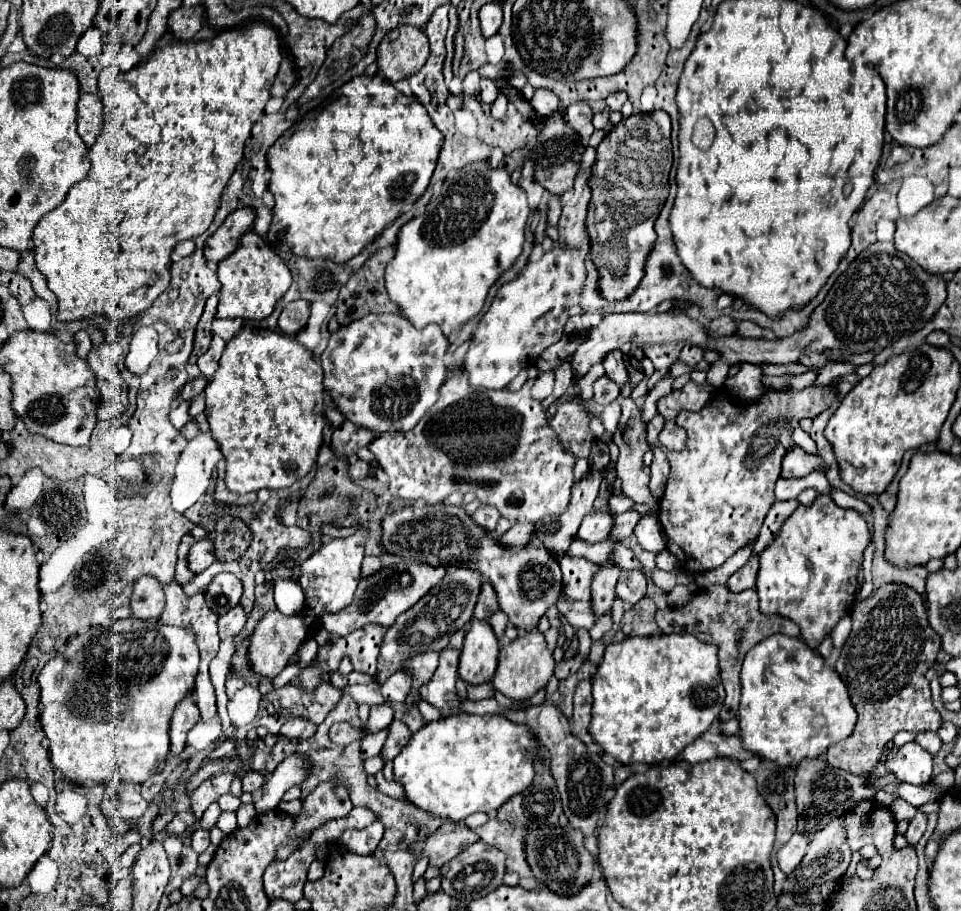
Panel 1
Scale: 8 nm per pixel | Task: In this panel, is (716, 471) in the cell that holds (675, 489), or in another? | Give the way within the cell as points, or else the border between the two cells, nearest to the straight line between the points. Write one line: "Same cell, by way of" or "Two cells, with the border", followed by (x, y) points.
Same cell, by way of (685, 484)

